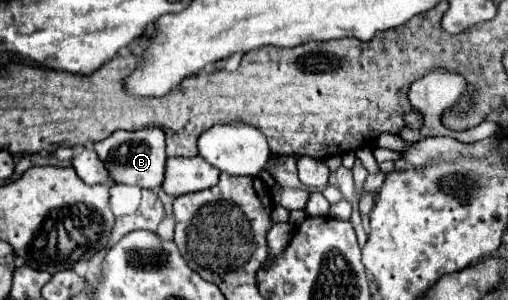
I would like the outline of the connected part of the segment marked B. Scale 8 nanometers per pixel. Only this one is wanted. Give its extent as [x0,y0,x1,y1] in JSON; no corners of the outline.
[95,127,165,189]

